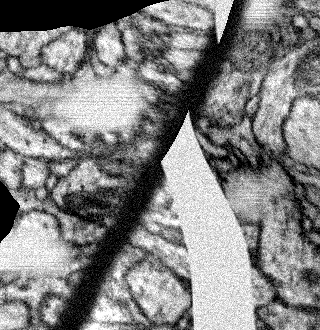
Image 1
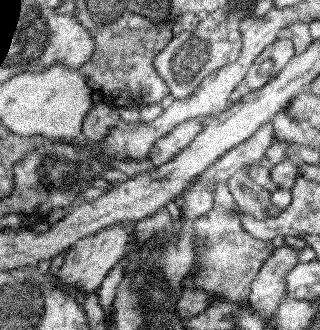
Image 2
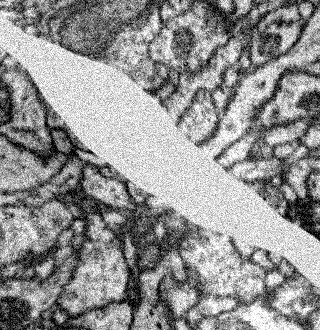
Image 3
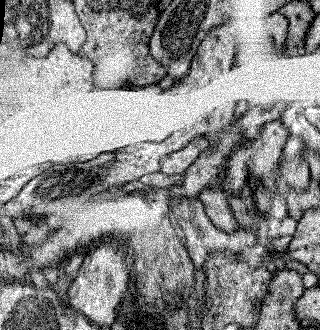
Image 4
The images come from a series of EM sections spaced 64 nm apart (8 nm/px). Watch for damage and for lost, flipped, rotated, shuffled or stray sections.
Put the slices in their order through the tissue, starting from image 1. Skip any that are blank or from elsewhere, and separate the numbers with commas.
1, 3, 2, 4

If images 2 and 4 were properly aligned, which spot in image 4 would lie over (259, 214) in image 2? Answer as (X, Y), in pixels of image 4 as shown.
(264, 244)

